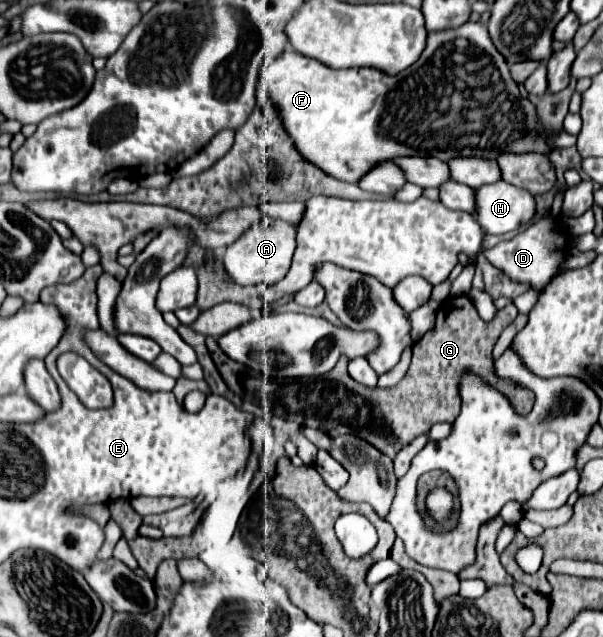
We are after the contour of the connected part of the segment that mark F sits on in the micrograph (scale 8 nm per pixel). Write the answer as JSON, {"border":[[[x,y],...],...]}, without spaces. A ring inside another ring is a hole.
{"border":[[[467,22],[457,30],[429,32],[429,42],[421,58],[397,76],[387,76],[379,70],[329,70],[329,66],[305,58],[287,46],[273,64],[261,68],[257,100],[271,100],[281,110],[283,124],[303,158],[321,166],[333,178],[353,184],[377,164],[401,156],[433,156],[449,162],[457,156],[495,160],[503,152],[539,152],[545,156],[551,152],[539,134],[541,116],[537,106],[521,94],[505,58],[501,58],[481,22]],[[439,116],[445,120],[439,122]]]}

